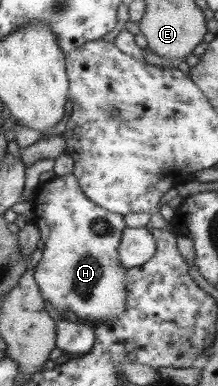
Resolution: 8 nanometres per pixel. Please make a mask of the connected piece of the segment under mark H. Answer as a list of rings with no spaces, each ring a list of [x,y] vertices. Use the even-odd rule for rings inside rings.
[[[72,174],[53,176],[46,181],[39,181],[35,195],[30,201],[32,213],[30,221],[36,225],[39,239],[43,241],[42,256],[38,261],[33,278],[42,300],[48,301],[56,310],[72,311],[77,321],[100,325],[114,316],[120,316],[126,308],[126,289],[124,289],[124,269],[118,261],[118,246],[124,230],[123,217],[117,213],[110,213],[106,209],[93,204],[78,187],[76,177]]]

